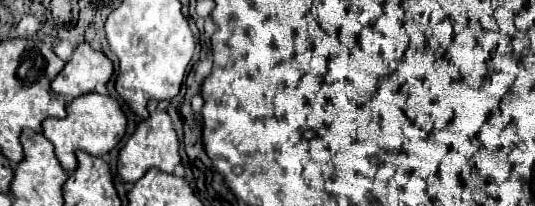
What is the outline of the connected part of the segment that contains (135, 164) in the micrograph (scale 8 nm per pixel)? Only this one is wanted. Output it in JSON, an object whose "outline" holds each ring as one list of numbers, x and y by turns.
{"outline":[[151,100,147,110,149,110,149,118,145,118,137,126,135,134,127,140,127,144,119,152,117,172,125,182,137,182,141,178,141,174,147,172,149,168,157,168,157,170,163,170,163,172,173,172,175,166,181,162,179,138,177,138,177,132,173,128,173,122,171,122,169,114,159,108,157,100]]}

